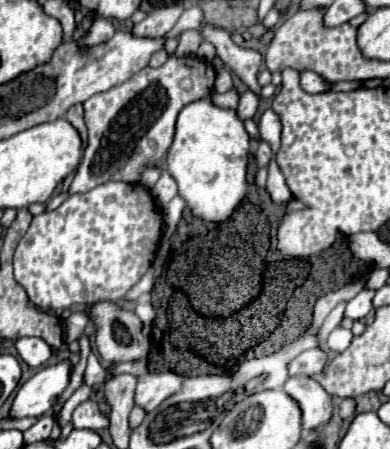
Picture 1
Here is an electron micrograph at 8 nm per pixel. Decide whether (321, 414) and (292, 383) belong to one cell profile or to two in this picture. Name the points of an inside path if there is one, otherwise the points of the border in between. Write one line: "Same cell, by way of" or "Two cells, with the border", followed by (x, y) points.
Same cell, by way of (309, 401)

